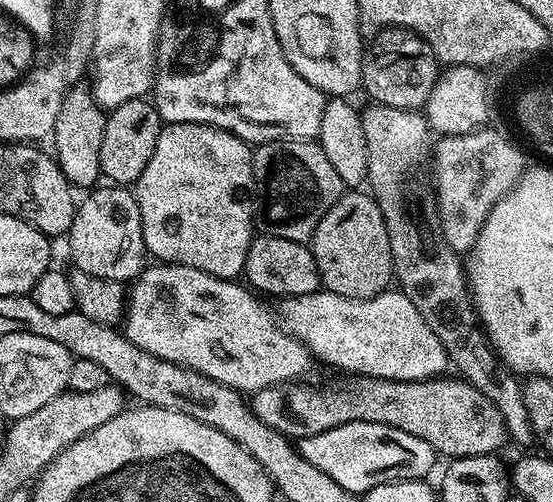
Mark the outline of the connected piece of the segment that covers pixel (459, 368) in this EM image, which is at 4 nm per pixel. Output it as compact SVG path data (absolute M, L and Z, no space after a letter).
M370 103L371 106L363 108L360 113L362 120L362 130L365 132L367 144L367 181L370 193L381 208L382 216L386 224L386 232L389 235L390 258L392 275L400 291L409 296L417 310L423 314L430 324L431 334L437 336L438 342L445 348L448 365L464 381L477 388L490 402L498 408L499 414L503 418L503 425L507 429L508 437L513 443L527 444L534 441L534 434L531 422L528 420L528 410L525 408L522 383L511 373L508 368L499 366L497 356L490 343L486 341L480 328L478 315L473 307L473 298L470 293L469 278L465 264L463 266L462 255L455 249L439 240L433 248L433 252L425 260L423 250L423 238L416 224L406 216L407 204L405 202L405 192L407 190L407 178L428 158L431 154L431 143L433 134L420 111L395 109L389 105Z

